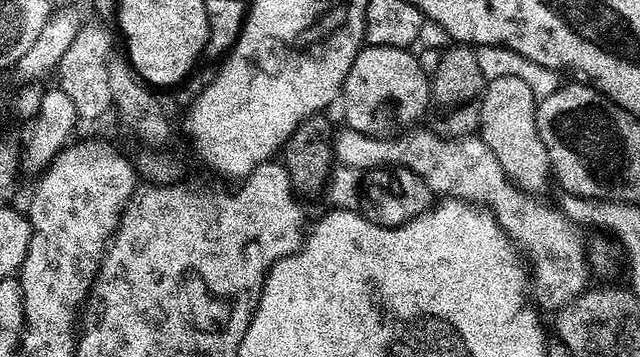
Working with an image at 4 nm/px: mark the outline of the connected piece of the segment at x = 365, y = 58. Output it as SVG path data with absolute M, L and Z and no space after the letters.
M361 46L350 73L346 73L344 88L340 91L338 107L344 110L347 130L380 135L393 130L392 119L408 129L420 118L425 118L430 107L430 75L412 56L411 50L402 47Z

